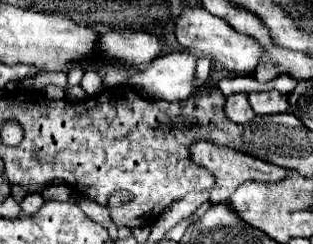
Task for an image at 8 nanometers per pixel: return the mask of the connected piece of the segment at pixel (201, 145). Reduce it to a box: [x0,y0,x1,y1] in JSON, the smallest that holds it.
[191,141,289,203]

